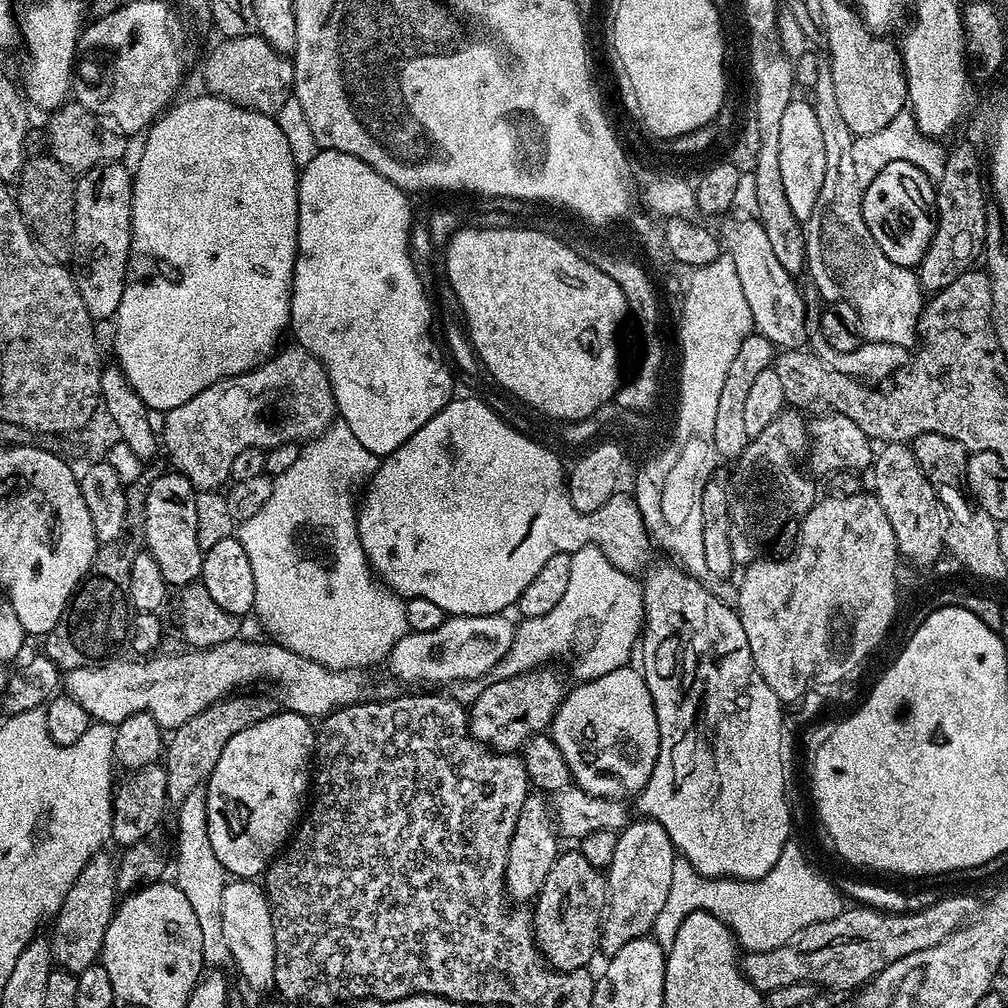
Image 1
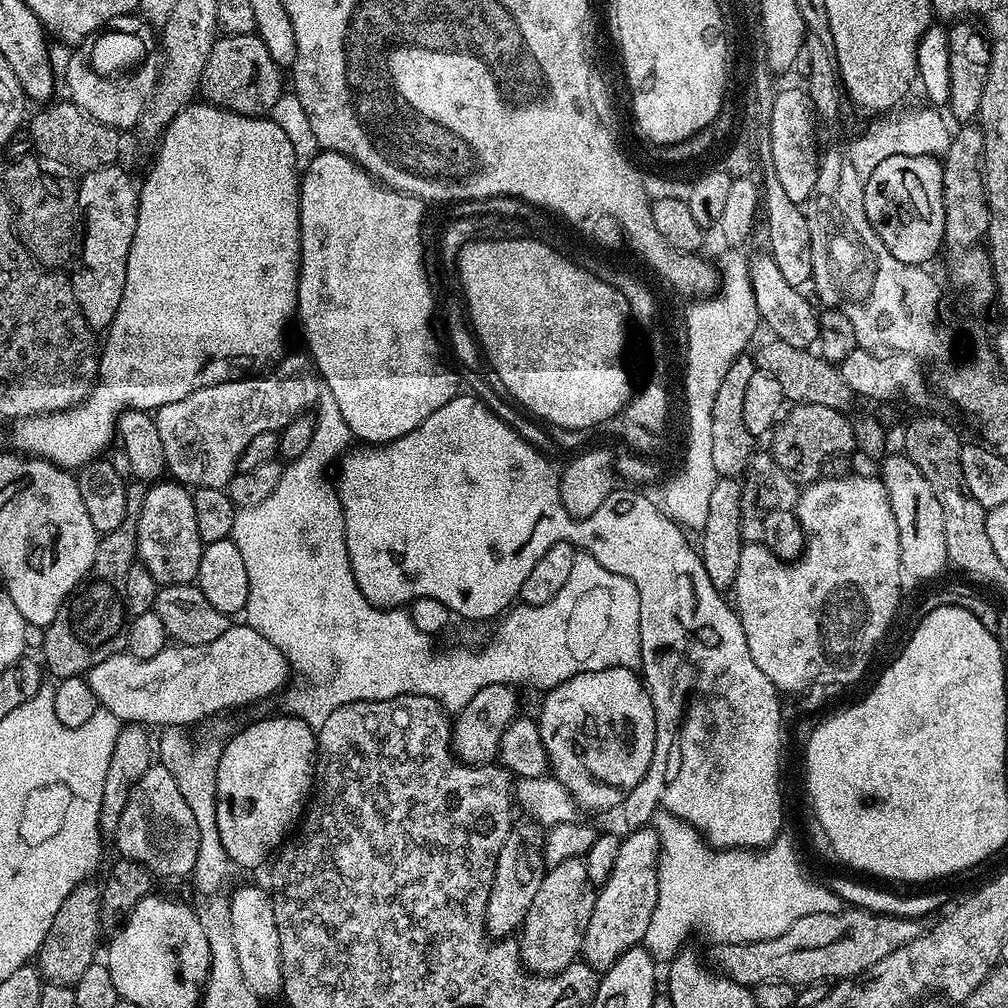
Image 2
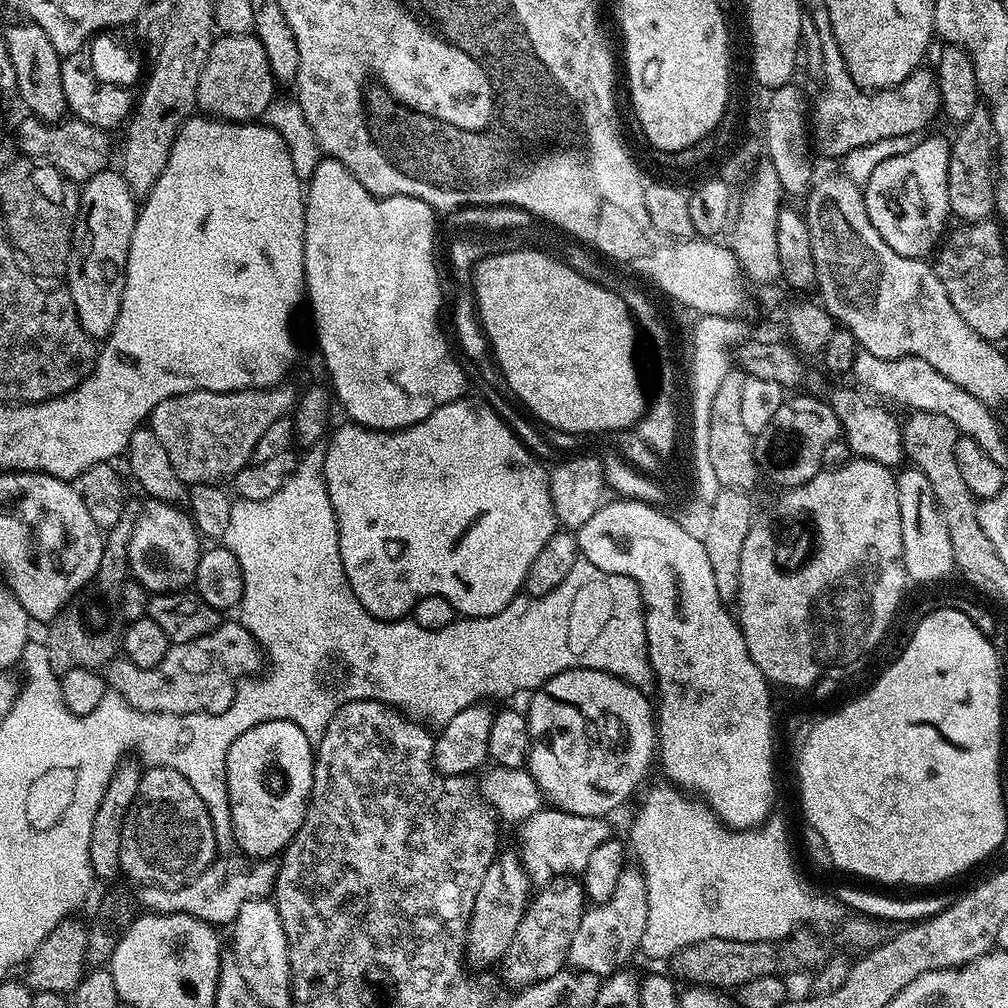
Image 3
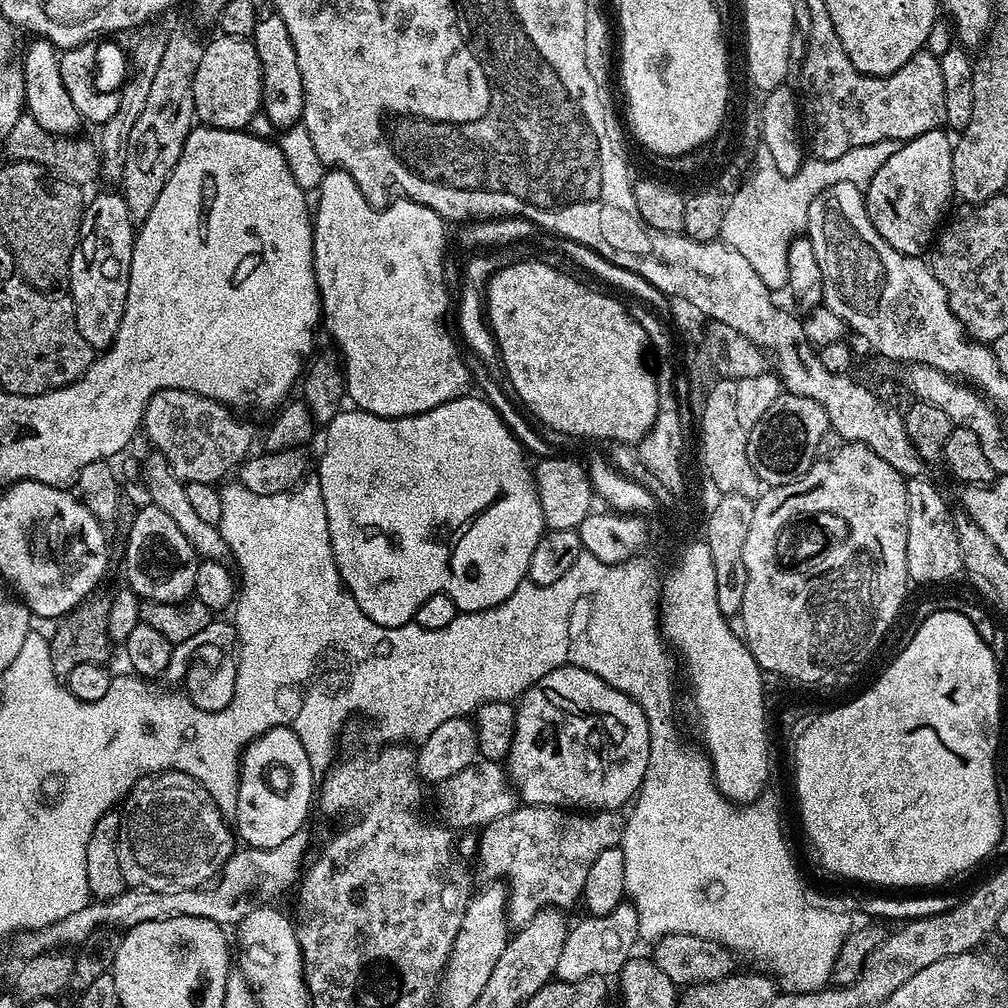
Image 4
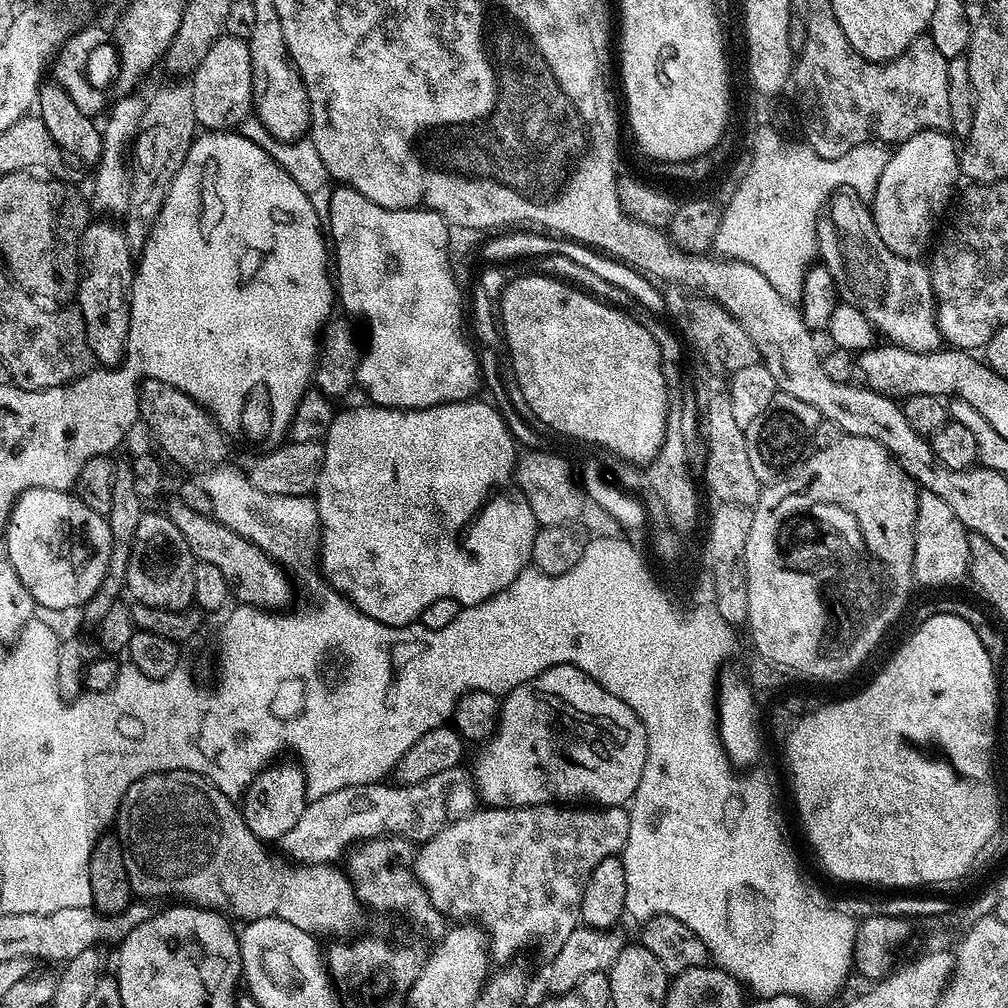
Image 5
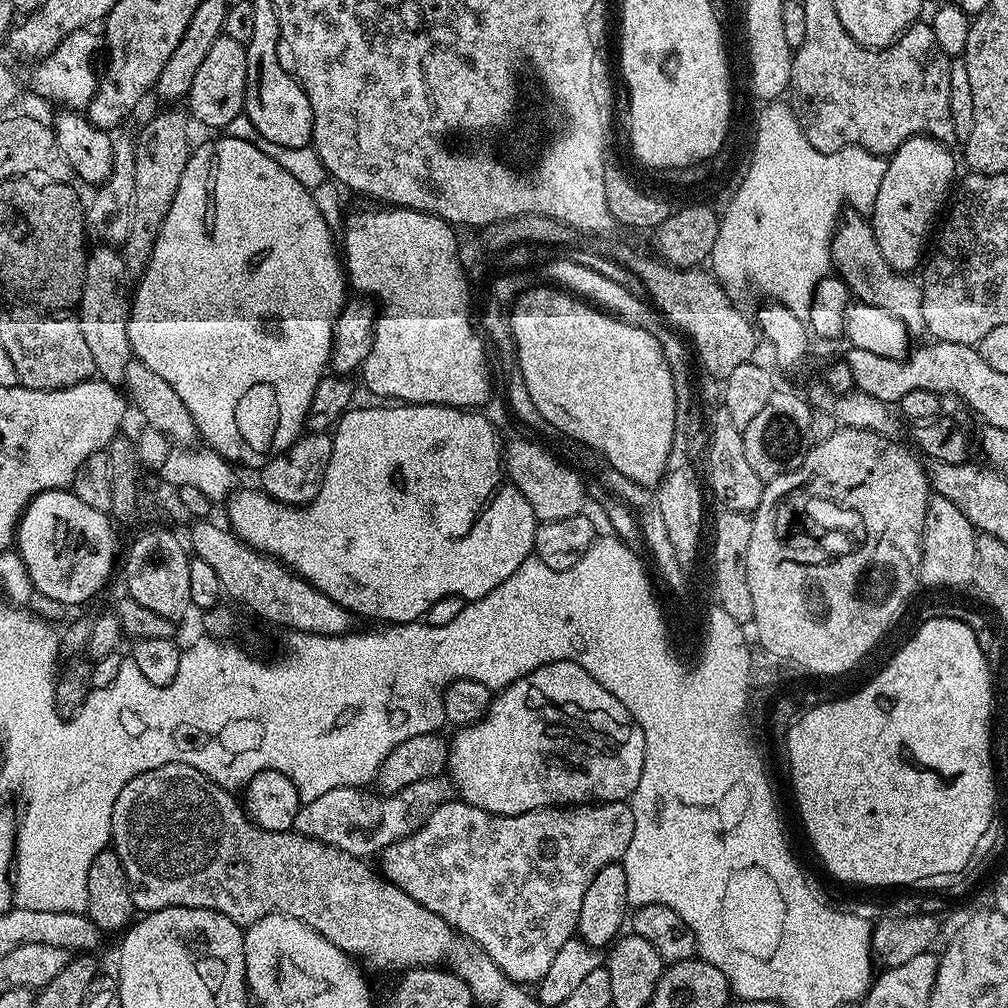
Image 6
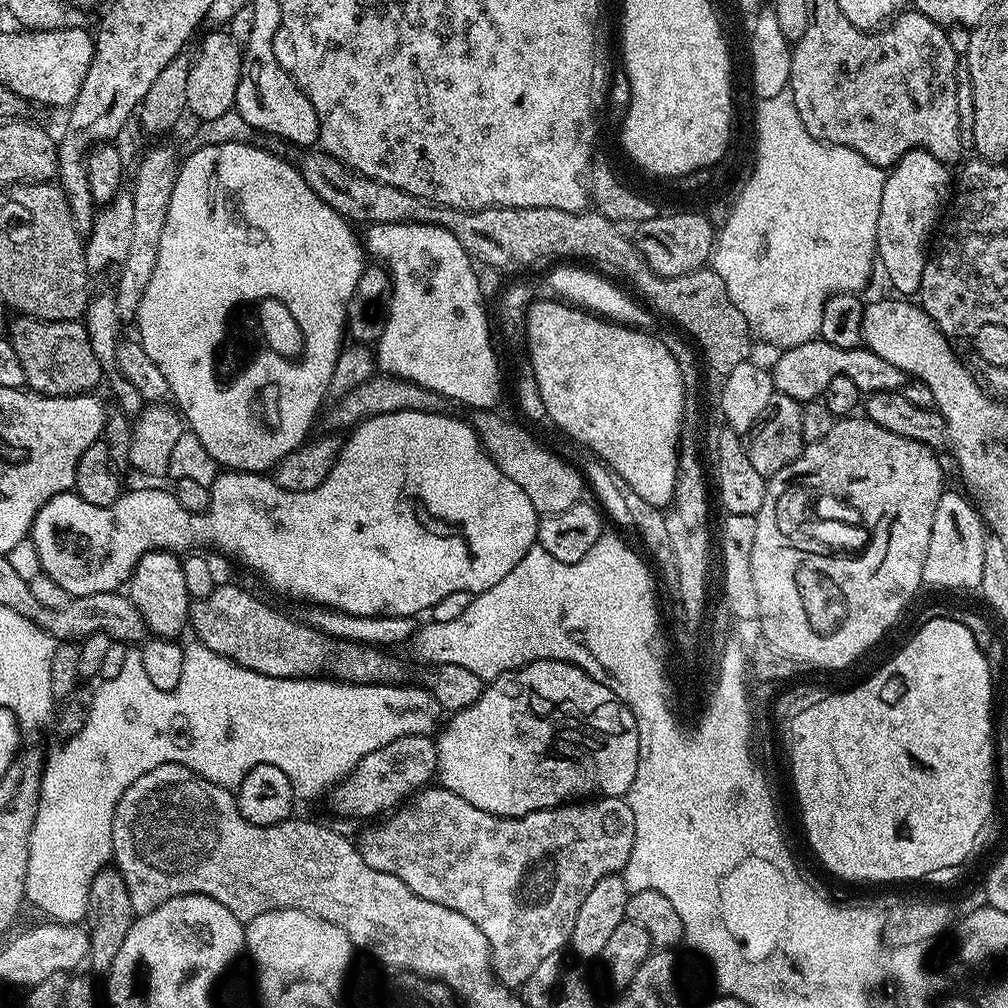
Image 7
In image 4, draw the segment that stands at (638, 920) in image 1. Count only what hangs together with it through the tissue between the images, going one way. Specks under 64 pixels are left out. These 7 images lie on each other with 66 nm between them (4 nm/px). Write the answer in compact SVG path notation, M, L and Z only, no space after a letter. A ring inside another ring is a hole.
M630 902L619 904L614 910L610 910L610 914L588 914L585 917L585 920L569 927L566 942L562 942L562 958L558 958L555 974L557 980L578 982L591 976L615 977L633 955L632 947L640 940L638 910Z

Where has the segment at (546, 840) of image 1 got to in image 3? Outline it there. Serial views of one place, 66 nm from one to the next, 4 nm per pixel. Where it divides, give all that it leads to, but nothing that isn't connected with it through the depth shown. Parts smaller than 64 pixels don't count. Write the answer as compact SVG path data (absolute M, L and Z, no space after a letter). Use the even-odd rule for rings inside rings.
M497 851L492 864L478 886L478 898L474 898L474 910L468 919L468 938L466 941L466 960L476 970L484 970L487 964L503 961L514 934L518 934L518 922L522 922L524 912L530 903L530 881L528 871L515 851Z

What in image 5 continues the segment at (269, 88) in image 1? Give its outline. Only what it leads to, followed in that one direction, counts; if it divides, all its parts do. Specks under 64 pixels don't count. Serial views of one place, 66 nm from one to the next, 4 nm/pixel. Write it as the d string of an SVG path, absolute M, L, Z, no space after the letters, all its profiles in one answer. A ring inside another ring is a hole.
M222 34L206 50L206 58L198 62L190 77L194 98L194 118L204 130L232 130L243 125L252 112L252 75L250 74L250 50L247 40Z

